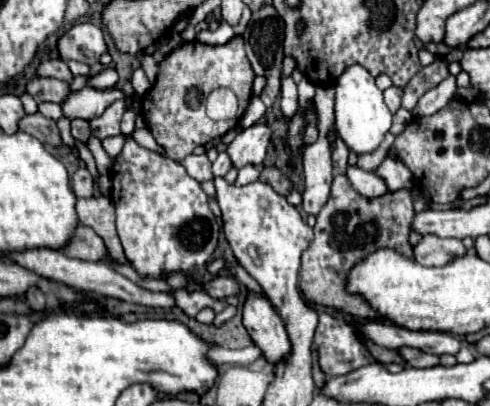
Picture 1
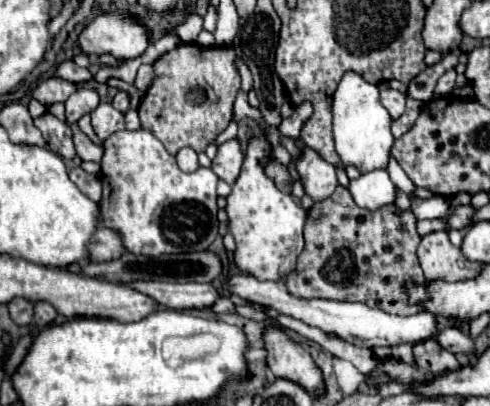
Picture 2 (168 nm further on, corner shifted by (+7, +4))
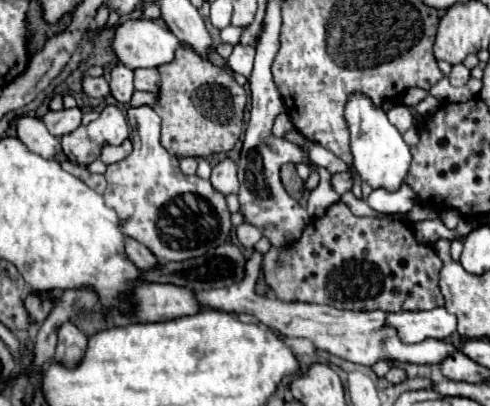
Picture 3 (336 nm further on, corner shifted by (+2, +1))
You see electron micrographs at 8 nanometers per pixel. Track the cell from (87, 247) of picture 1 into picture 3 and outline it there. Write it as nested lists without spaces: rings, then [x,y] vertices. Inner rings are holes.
[[[130,237],[126,239],[126,255],[128,255],[140,269],[154,269],[154,265],[158,265],[154,253],[152,253],[146,245],[142,245],[142,243],[138,243],[136,239],[130,239]]]

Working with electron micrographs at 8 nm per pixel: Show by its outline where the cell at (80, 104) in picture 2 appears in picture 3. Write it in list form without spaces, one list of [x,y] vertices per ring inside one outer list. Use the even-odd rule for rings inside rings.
[[[78,107],[74,109],[62,109],[60,111],[49,110],[42,121],[48,127],[48,131],[54,137],[64,137],[68,133],[72,133],[74,129],[80,127],[80,119],[82,119],[82,111]]]

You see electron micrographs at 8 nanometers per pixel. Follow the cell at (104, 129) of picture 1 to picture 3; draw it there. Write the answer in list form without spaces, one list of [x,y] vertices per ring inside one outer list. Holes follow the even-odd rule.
[[[108,105],[96,121],[80,125],[76,131],[64,135],[60,141],[66,157],[72,163],[88,165],[100,157],[104,145],[122,145],[128,137],[130,125],[126,121],[126,115],[118,107]]]

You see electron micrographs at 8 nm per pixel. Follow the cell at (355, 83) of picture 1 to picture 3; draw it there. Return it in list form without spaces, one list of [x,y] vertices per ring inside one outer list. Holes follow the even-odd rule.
[[[356,93],[348,99],[346,105],[346,121],[350,127],[350,149],[354,155],[354,169],[372,189],[384,187],[386,191],[398,191],[406,181],[406,173],[410,169],[410,147],[404,143],[398,129],[388,121],[386,113],[374,103]]]

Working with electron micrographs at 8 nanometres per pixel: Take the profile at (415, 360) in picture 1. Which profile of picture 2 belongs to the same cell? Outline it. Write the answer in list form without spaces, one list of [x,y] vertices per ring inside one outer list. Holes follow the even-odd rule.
[[[433,338],[413,344],[413,358],[415,358],[415,366],[419,370],[433,372],[433,374],[459,368],[459,362],[455,360],[455,356],[451,352],[443,350]]]

